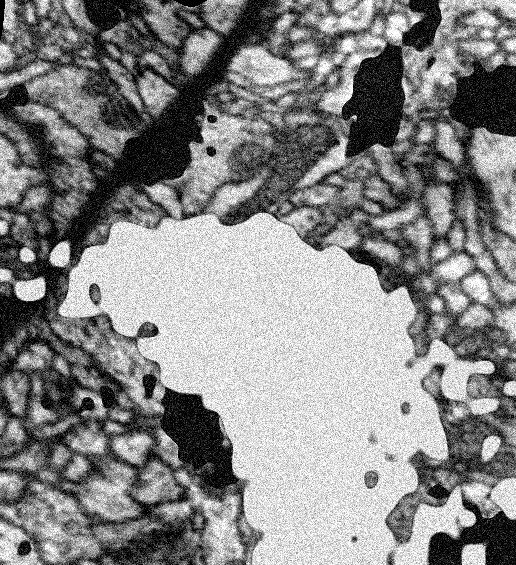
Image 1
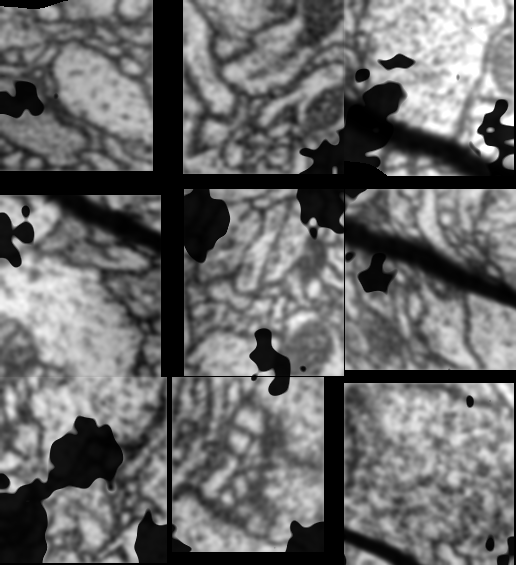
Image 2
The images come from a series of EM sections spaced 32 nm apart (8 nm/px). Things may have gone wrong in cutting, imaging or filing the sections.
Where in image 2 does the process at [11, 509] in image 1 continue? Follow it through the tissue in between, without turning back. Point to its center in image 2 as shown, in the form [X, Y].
[154, 294]

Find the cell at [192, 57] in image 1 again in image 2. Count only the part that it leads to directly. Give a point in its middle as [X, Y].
[136, 1]

